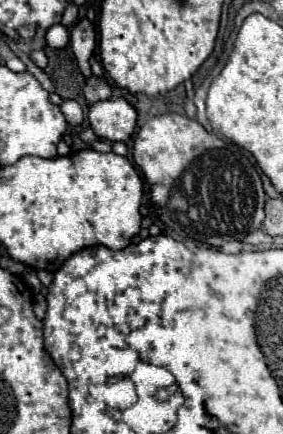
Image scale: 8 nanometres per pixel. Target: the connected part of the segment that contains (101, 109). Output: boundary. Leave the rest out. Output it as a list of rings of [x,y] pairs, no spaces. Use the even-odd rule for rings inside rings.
[[[109,98],[89,108],[87,120],[99,138],[127,142],[137,126],[137,110],[125,98]]]

